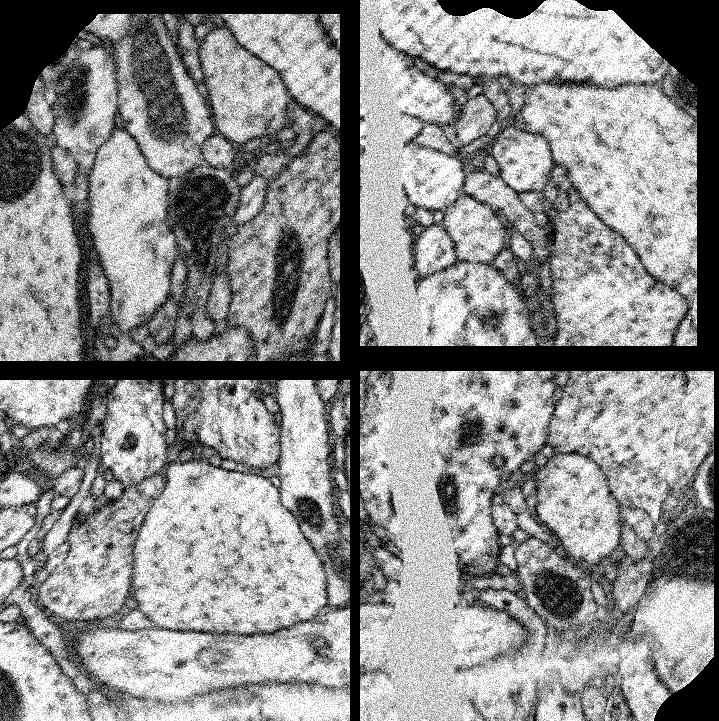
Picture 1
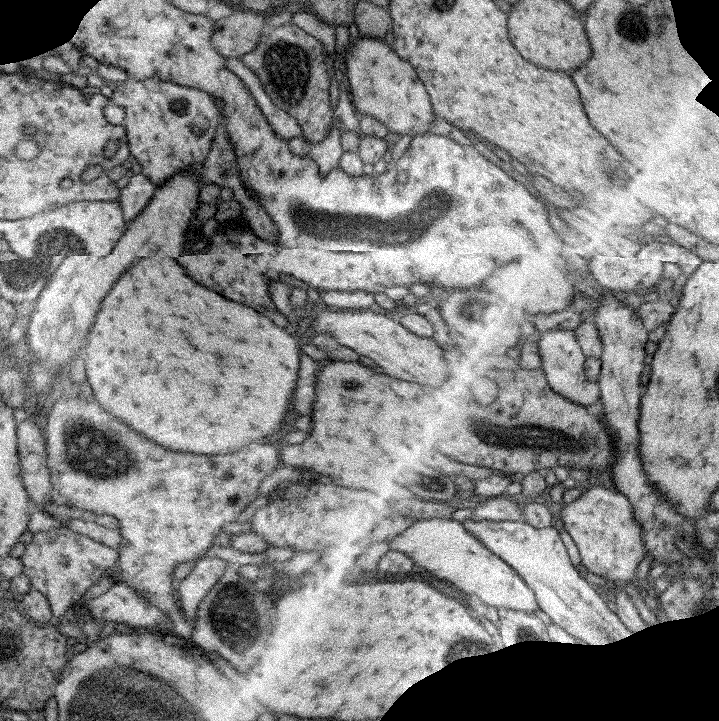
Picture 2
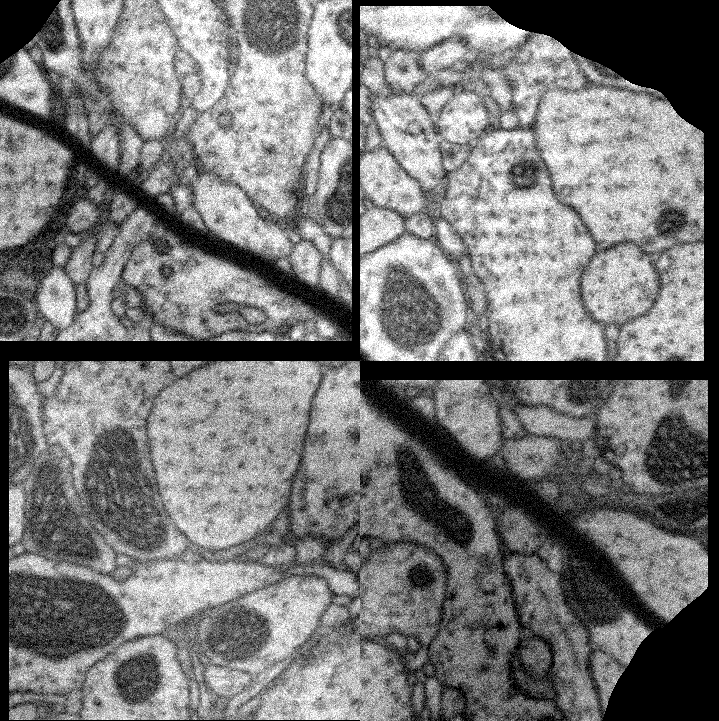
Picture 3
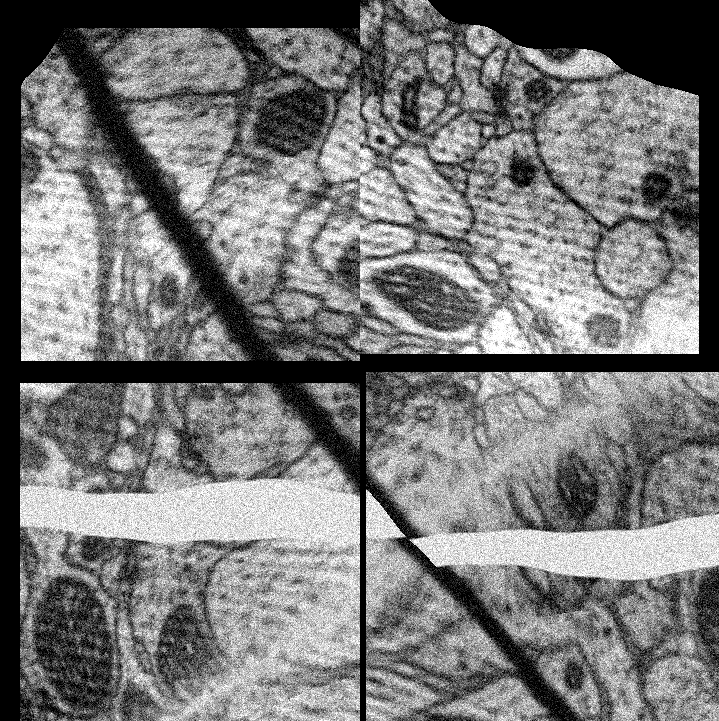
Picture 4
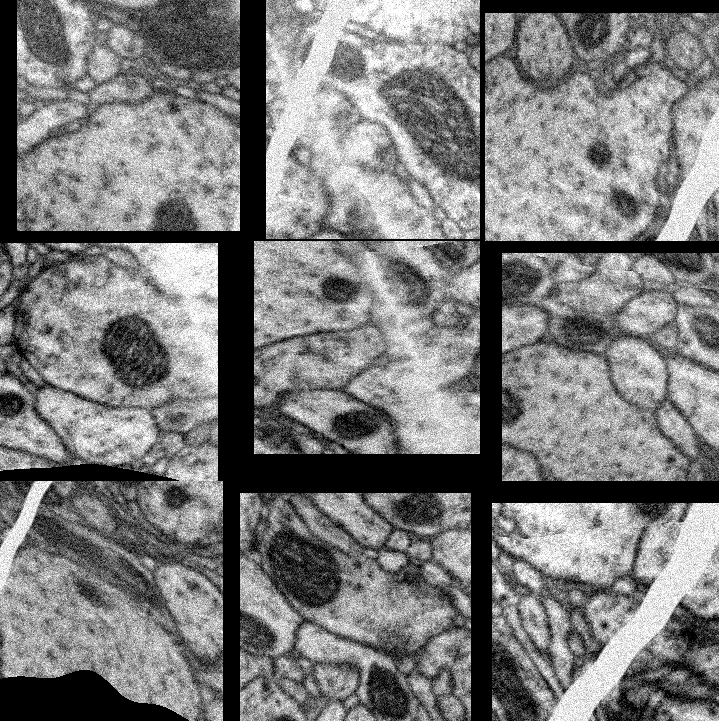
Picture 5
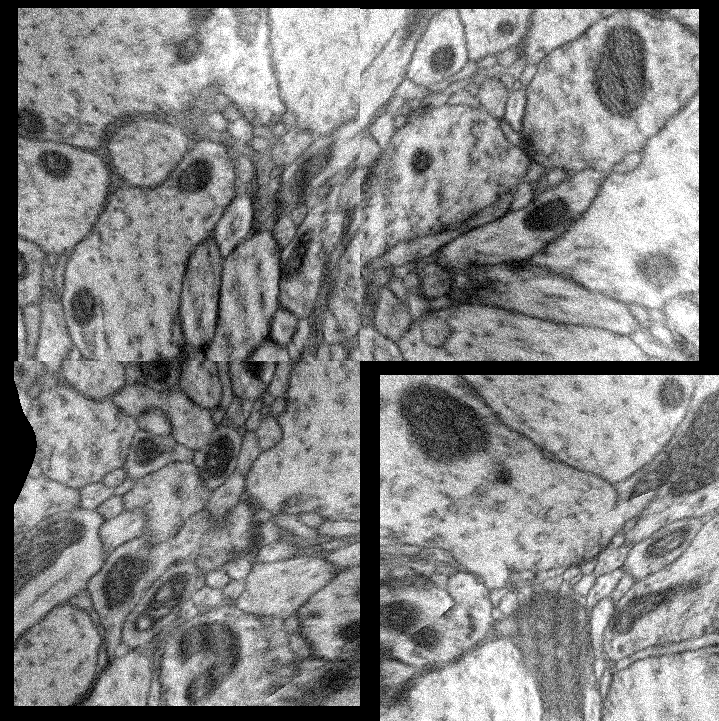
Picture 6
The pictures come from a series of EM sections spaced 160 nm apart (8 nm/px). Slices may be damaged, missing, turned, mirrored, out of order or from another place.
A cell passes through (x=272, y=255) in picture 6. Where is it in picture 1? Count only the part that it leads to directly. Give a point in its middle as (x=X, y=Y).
(x=574, y=504)

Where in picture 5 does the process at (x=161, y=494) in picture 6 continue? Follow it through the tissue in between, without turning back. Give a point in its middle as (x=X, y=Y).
(x=337, y=682)

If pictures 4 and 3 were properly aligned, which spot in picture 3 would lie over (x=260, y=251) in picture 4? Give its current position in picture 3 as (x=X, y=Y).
(x=280, y=164)

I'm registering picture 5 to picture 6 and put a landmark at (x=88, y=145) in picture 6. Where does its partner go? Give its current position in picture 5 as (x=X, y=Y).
(x=500, y=60)

